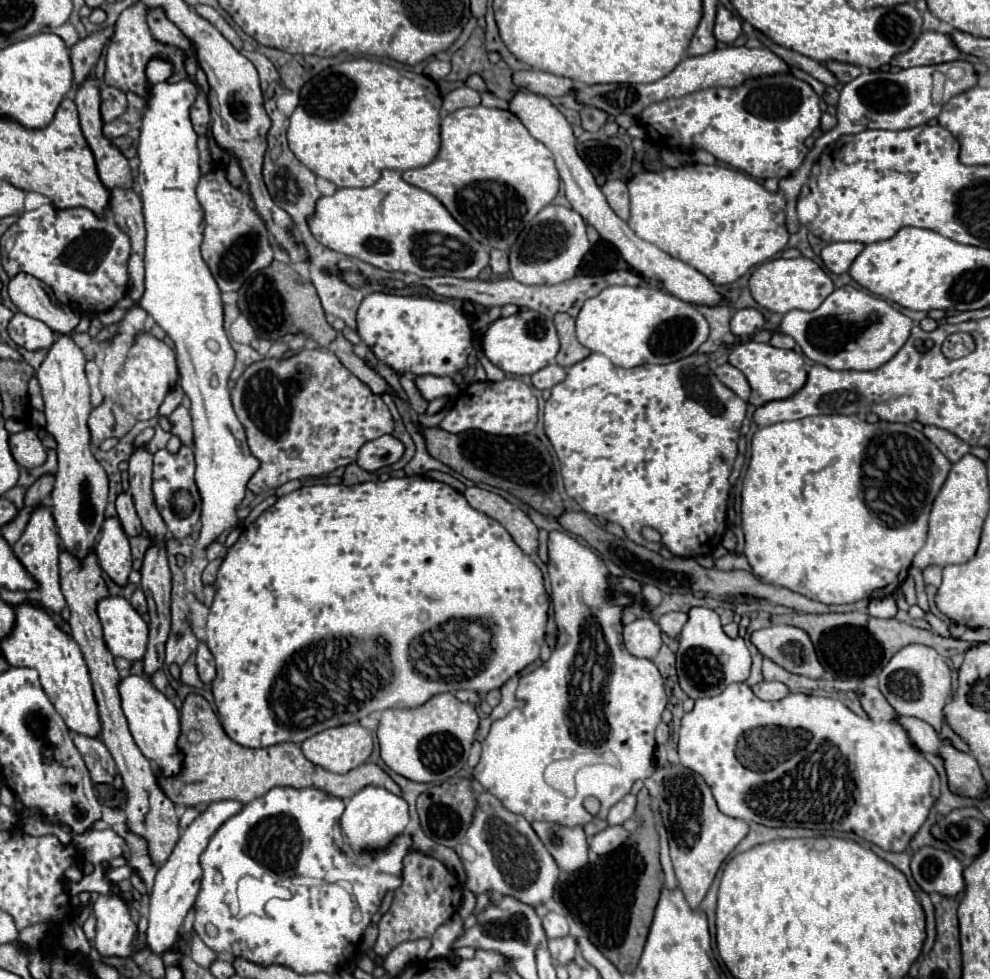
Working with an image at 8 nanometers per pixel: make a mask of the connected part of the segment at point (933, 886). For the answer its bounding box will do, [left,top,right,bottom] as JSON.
[911,846,965,896]

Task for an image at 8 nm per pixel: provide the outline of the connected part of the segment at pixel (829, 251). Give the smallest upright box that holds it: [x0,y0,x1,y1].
[821,242,865,274]

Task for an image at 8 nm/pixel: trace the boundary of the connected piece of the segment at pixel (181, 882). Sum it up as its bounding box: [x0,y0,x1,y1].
[147,800,243,954]

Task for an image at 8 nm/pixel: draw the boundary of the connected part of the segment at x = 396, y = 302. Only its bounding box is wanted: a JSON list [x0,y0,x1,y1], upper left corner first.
[357,294,473,376]

